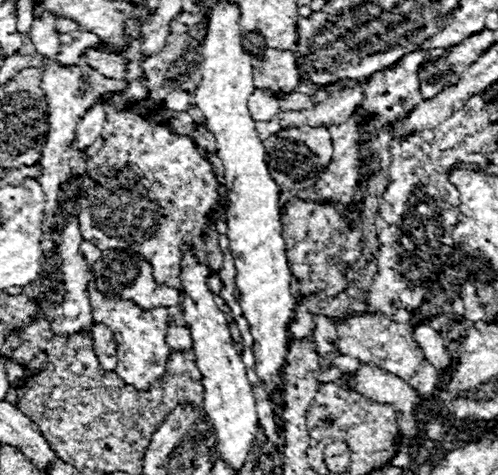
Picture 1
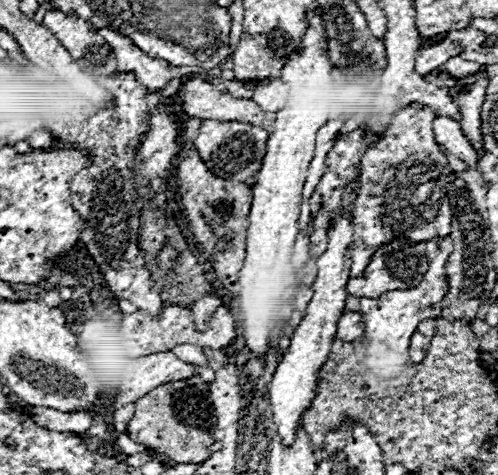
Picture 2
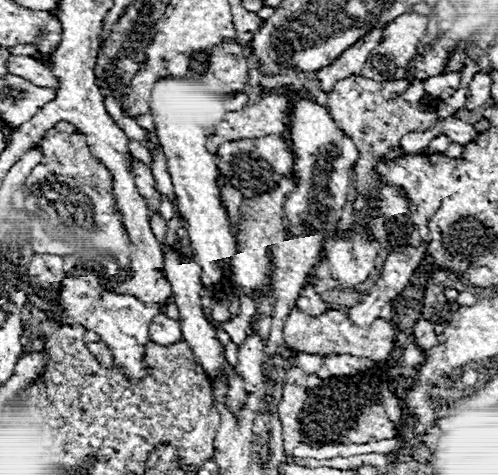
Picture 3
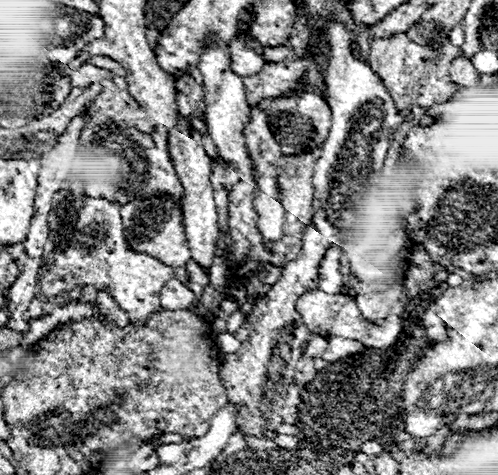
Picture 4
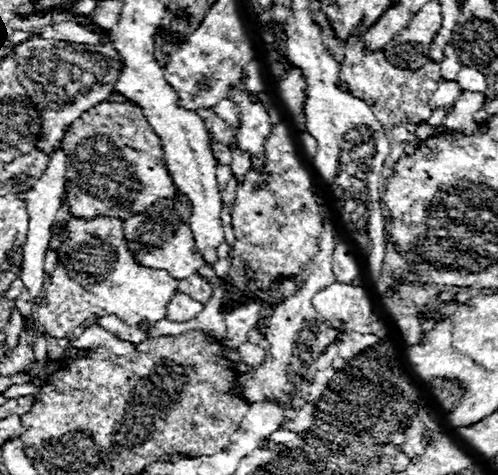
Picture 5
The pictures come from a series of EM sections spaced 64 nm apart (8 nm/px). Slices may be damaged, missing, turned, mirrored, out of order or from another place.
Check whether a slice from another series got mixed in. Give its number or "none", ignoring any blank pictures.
none

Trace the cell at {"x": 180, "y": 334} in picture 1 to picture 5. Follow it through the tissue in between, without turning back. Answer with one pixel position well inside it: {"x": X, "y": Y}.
{"x": 181, "y": 309}

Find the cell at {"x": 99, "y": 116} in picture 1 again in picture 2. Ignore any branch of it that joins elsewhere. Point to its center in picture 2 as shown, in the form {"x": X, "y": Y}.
{"x": 446, "y": 133}

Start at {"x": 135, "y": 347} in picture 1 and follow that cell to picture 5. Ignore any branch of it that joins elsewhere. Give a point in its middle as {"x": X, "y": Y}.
{"x": 96, "y": 277}

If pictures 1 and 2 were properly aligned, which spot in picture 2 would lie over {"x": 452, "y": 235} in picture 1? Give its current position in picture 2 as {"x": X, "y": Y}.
{"x": 76, "y": 220}

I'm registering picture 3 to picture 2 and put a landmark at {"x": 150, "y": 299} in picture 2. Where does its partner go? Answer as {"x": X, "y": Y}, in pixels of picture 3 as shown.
{"x": 368, "y": 301}

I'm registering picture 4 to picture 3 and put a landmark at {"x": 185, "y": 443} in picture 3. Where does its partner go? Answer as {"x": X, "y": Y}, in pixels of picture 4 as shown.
{"x": 189, "y": 413}

